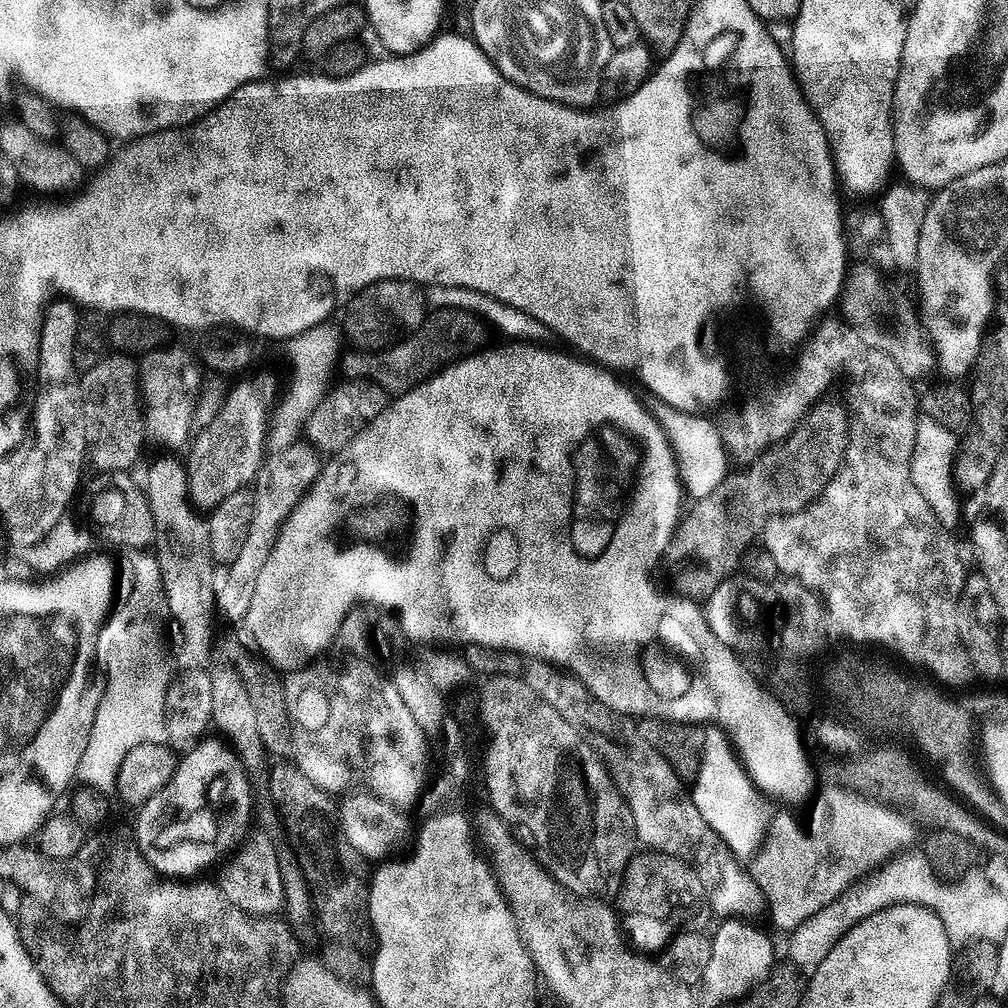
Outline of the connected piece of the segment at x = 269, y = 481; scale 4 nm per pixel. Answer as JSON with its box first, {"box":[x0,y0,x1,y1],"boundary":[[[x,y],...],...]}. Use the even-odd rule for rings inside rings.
{"box":[216,442,322,621],"boundary":[[[297,442],[273,451],[260,465],[260,472],[254,481],[254,518],[250,522],[250,534],[246,534],[246,543],[238,558],[227,565],[228,572],[219,581],[216,589],[216,607],[219,615],[228,620],[240,621],[247,617],[250,600],[254,598],[254,588],[258,582],[258,574],[262,574],[262,566],[266,566],[266,558],[276,541],[284,520],[294,510],[294,506],[308,492],[308,487],[318,478],[322,467],[322,456],[315,444]]]}

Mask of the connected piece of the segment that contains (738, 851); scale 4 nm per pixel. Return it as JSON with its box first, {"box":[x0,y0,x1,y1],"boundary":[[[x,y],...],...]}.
{"box":[690,728,770,858],"boundary":[[[704,728],[702,762],[691,785],[690,798],[694,806],[698,806],[698,814],[706,818],[710,830],[714,830],[714,834],[718,834],[722,842],[726,842],[726,846],[737,858],[751,857],[760,847],[770,819],[769,801],[748,777],[727,732],[722,728]]]}

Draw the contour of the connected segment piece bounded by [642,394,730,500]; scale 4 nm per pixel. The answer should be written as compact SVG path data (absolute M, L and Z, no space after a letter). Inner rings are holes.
M648 394L642 401L648 413L659 422L668 436L668 442L672 445L672 452L676 456L676 467L680 474L683 491L685 493L688 491L692 500L701 500L706 498L706 494L718 490L718 486L726 479L730 471L730 465L728 465L730 456L722 443L721 429L719 432L706 417L700 416L704 414L680 412L674 406L659 400L657 396Z

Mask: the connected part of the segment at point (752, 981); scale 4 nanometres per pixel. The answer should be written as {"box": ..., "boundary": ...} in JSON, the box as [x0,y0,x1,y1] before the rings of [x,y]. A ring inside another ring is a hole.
{"box":[698,918,777,1005],"boundary":[[[728,918],[723,921],[724,924],[721,926],[720,929],[717,930],[716,936],[713,935],[711,937],[712,945],[710,946],[710,962],[706,962],[706,970],[700,975],[699,981],[698,981],[698,987],[700,987],[699,995],[702,997],[704,995],[704,1000],[708,1004],[728,1004],[731,1005],[733,1002],[737,1000],[743,1000],[745,997],[747,997],[748,993],[752,991],[753,988],[758,987],[761,982],[764,981],[765,978],[769,976],[772,971],[774,971],[774,965],[777,963],[776,960],[776,948],[774,945],[772,945],[772,940],[770,937],[767,936],[766,933],[763,932],[760,928],[755,928],[755,923],[749,922],[747,919],[744,918]]]}

